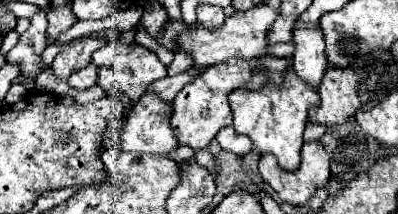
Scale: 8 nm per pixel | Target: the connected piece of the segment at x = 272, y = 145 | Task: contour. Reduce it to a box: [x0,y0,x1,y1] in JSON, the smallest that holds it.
[230,69,318,171]

